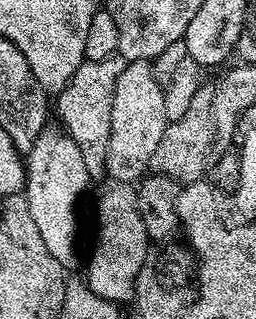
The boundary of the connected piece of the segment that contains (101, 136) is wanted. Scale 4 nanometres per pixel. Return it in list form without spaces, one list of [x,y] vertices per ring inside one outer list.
[[[120,56],[100,59],[99,61],[83,60],[82,66],[72,75],[72,79],[56,95],[58,101],[58,117],[61,128],[66,130],[66,135],[80,147],[80,156],[84,158],[84,167],[92,179],[106,177],[106,156],[108,155],[108,135],[112,135],[112,95],[116,91],[116,79],[120,79],[120,71],[128,62]]]

